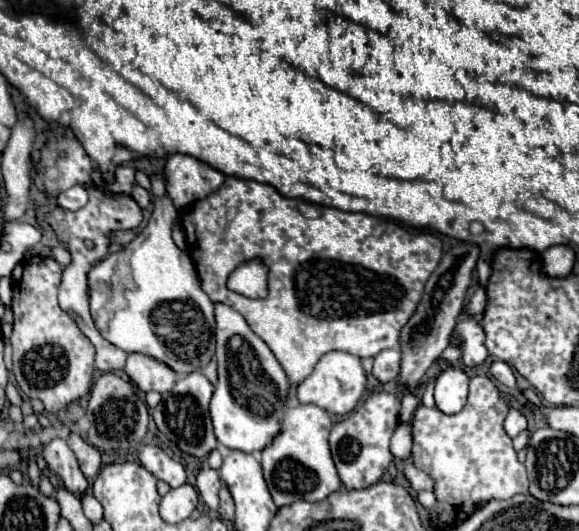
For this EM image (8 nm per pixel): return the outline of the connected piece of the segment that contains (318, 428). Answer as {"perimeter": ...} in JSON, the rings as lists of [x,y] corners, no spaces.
{"perimeter":[[[301,404],[285,412],[285,416],[281,418],[281,432],[277,434],[277,440],[273,440],[273,444],[261,452],[265,482],[277,508],[289,506],[297,500],[321,502],[329,494],[341,490],[341,478],[329,450],[331,428],[333,422],[329,414],[315,404]]]}

